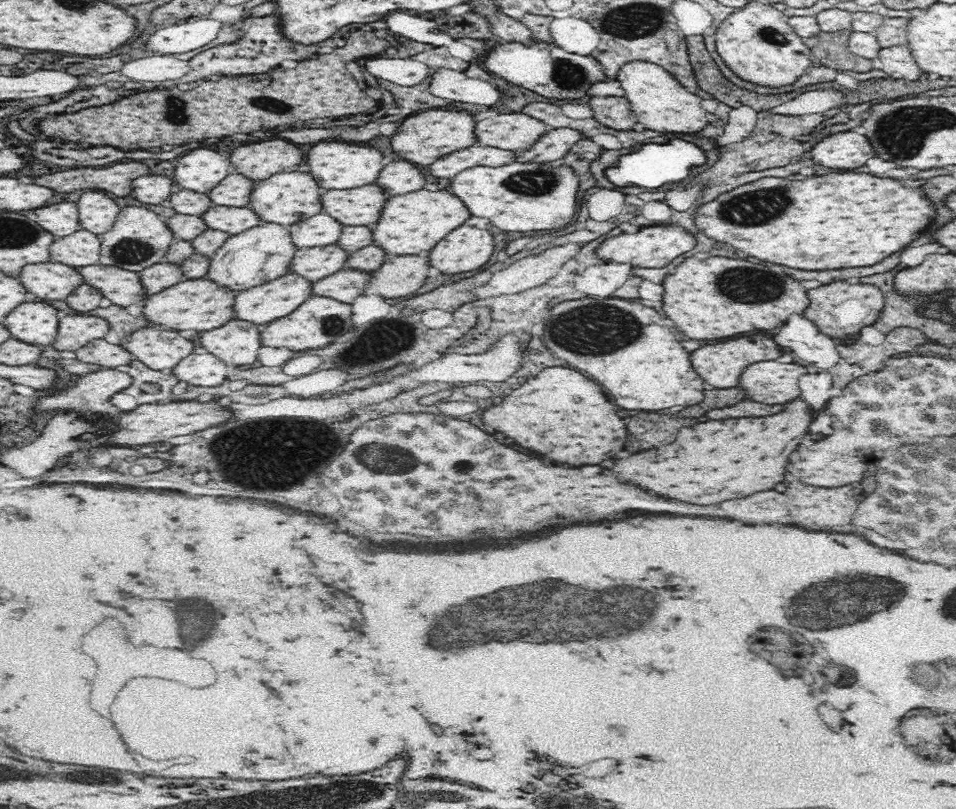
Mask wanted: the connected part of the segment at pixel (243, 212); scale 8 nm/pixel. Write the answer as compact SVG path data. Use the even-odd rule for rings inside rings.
M214 203L201 215L210 228L219 228L232 235L266 222L250 204L247 206L226 206Z

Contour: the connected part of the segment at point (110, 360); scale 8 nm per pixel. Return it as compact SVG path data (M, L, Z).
M104 338L90 340L85 346L75 350L73 355L82 362L101 364L102 366L108 366L108 368L127 366L133 360L138 359L122 344L110 344Z

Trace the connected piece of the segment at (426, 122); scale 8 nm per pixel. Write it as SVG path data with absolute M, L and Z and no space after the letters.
M424 110L420 114L408 116L400 124L398 134L391 136L391 146L406 160L431 165L441 156L478 145L476 127L480 117L482 114L474 116L470 110Z

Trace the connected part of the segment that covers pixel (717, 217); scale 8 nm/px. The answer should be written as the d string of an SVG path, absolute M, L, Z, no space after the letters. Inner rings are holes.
M826 174L808 180L788 180L768 176L720 194L708 204L696 208L694 225L703 235L718 242L732 244L746 256L766 262L784 264L798 270L826 268L860 268L878 264L882 258L904 248L934 218L930 204L918 188L906 188L892 178L876 178L870 174Z

